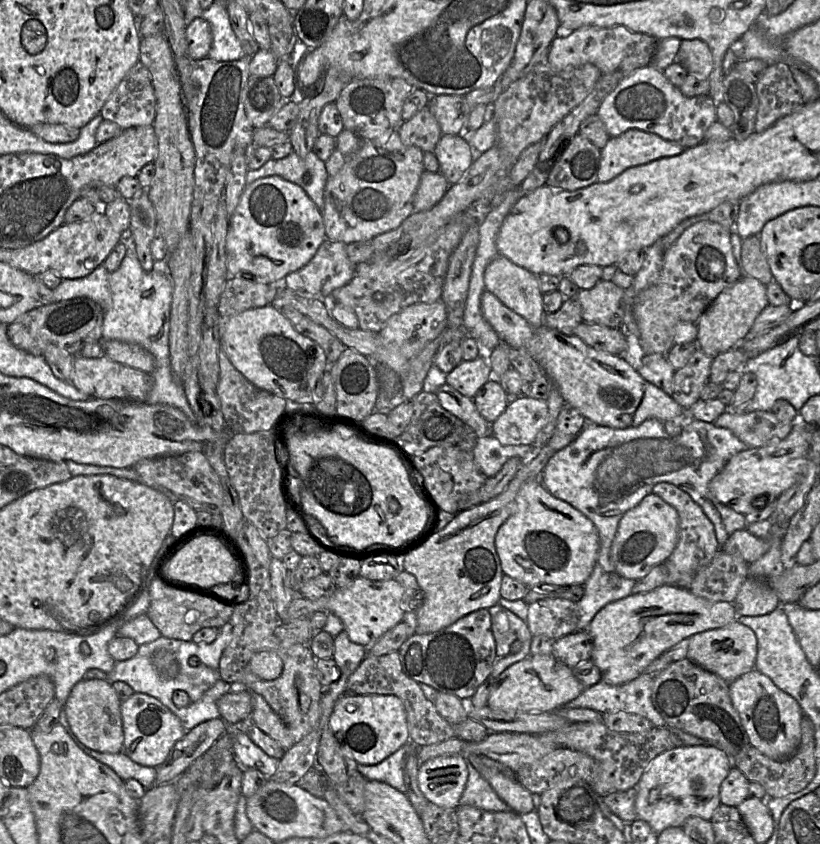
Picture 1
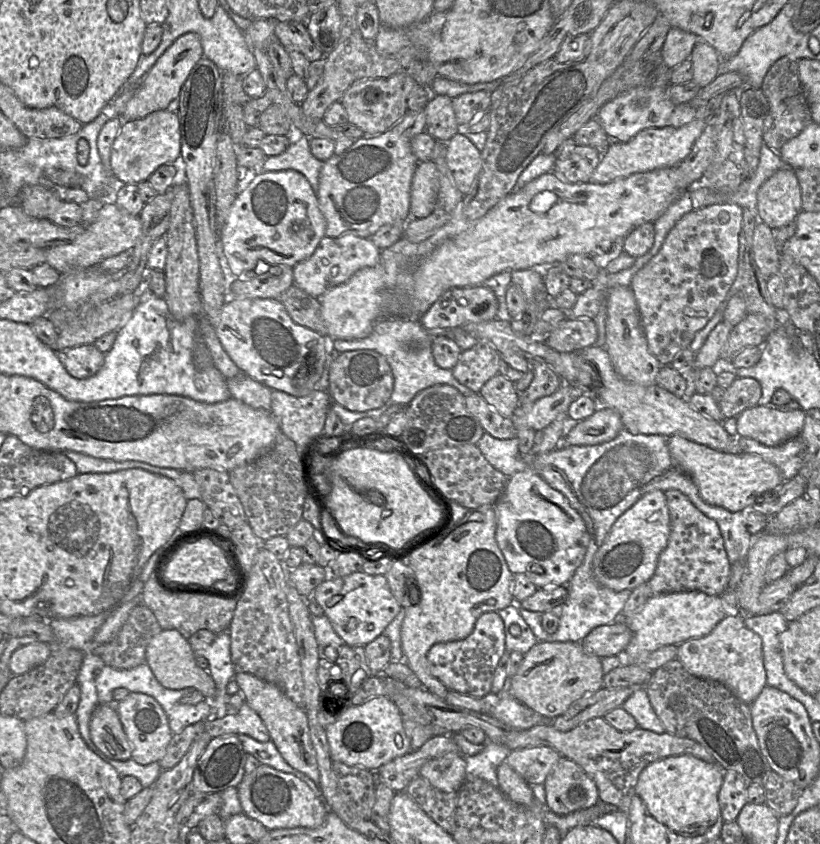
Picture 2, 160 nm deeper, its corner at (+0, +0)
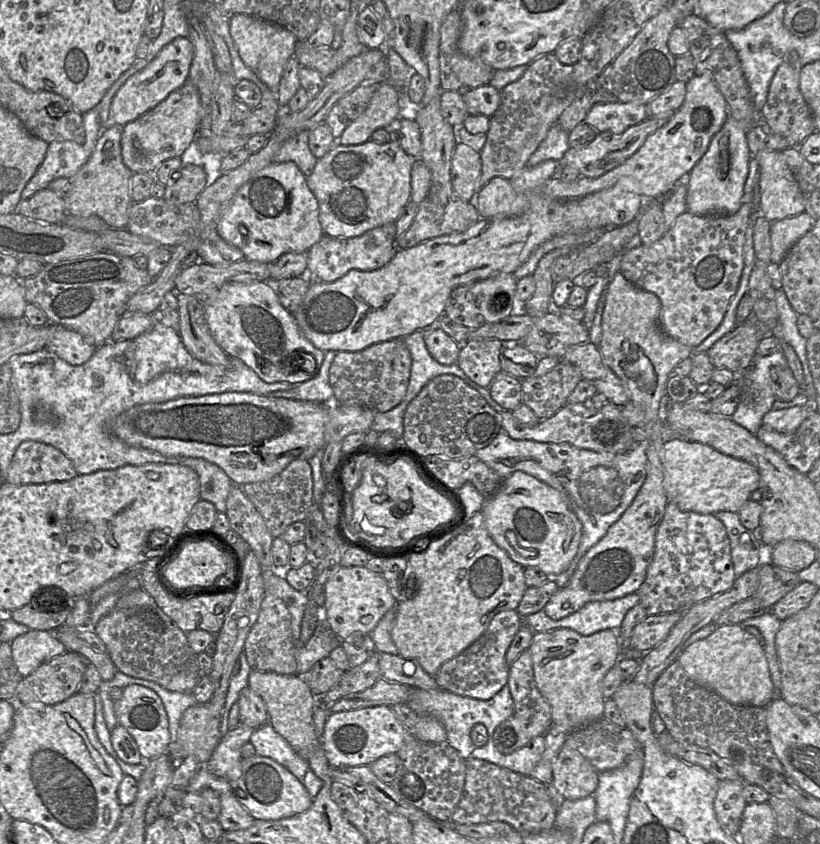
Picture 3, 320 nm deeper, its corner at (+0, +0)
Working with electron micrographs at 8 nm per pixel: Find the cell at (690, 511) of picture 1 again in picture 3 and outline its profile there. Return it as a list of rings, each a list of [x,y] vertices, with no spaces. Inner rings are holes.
[[[668,502],[656,533],[653,560],[636,592],[647,615],[685,613],[693,605],[729,590],[736,578],[724,524],[713,514],[683,511]]]

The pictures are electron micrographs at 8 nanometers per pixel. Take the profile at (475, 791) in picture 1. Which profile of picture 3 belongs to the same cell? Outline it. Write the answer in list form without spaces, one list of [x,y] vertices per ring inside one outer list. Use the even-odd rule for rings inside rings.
[[[507,684],[489,700],[460,696],[441,688],[433,690],[411,689],[407,704],[417,715],[435,717],[446,730],[447,744],[457,750],[463,759],[477,758],[503,767],[506,755],[494,745],[494,732],[502,722],[509,719],[514,713],[514,702]],[[477,723],[483,724],[488,731],[487,743],[481,748],[476,748],[471,739],[471,730]]]

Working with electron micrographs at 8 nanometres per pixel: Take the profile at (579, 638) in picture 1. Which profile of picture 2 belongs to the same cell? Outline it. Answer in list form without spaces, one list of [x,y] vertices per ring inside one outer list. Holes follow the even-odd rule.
[[[623,619],[594,628],[580,642],[584,651],[600,658],[617,655],[623,651],[632,638],[632,631]]]

